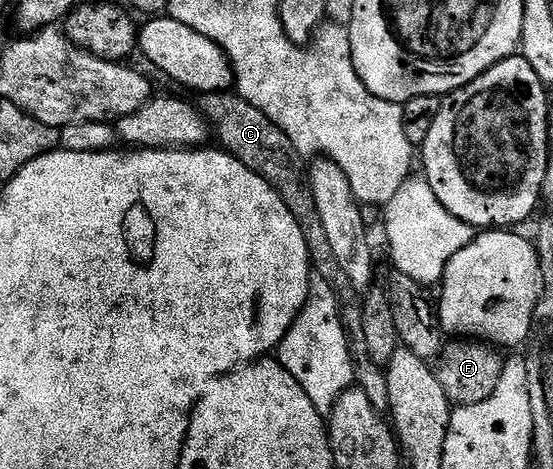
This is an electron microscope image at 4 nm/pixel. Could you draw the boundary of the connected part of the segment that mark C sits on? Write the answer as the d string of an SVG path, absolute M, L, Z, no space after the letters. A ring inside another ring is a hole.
M207 92L203 93L199 100L200 102L197 101L196 107L212 127L215 137L217 138L218 136L221 142L219 142L219 145L225 151L235 156L238 161L244 163L244 166L248 166L250 170L260 174L265 181L268 181L272 186L272 190L276 190L276 194L280 194L284 206L288 206L292 218L296 218L296 222L300 226L300 234L304 234L304 246L308 246L311 269L317 275L322 276L324 282L328 282L328 286L332 286L332 290L338 299L338 304L342 308L342 321L346 327L346 336L350 339L350 357L354 367L354 384L361 388L364 394L368 394L368 400L372 402L372 406L376 406L378 412L383 414L389 413L390 395L388 394L386 368L377 365L372 360L371 355L368 354L367 336L364 334L364 314L362 313L363 297L356 290L356 286L352 286L348 273L345 272L344 266L340 266L340 261L337 260L331 244L328 243L328 234L324 230L324 222L320 219L320 210L316 210L316 198L312 194L309 169L305 157L302 157L293 146L291 139L266 114L261 113L260 110L256 109L256 106L252 106L250 102L236 92Z

